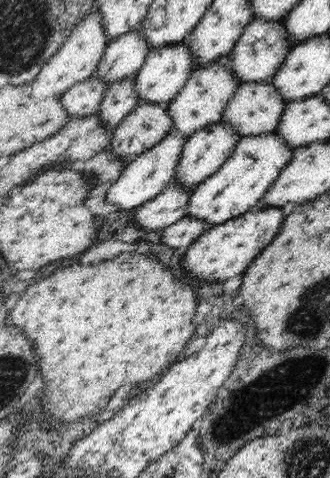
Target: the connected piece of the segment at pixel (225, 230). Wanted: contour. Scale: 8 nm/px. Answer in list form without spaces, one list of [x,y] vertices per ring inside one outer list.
[[[256,207],[220,224],[212,225],[186,249],[182,264],[190,274],[202,280],[222,282],[236,274],[242,274],[248,270],[254,258],[278,236],[286,215],[288,214],[280,207]]]

